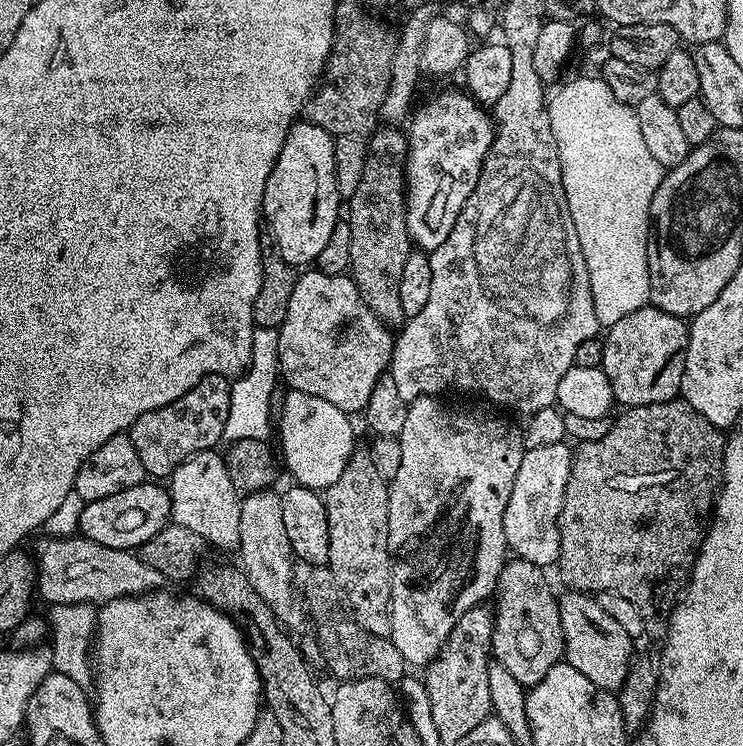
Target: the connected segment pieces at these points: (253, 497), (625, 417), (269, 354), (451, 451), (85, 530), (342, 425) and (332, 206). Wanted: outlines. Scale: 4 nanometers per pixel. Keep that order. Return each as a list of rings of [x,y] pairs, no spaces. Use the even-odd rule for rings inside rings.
[[[275,491],[250,492],[241,499],[238,534],[238,564],[249,576],[254,590],[270,606],[281,625],[299,624],[299,609],[292,598],[292,591],[289,591],[288,559],[292,554],[292,547],[290,538],[286,538],[286,525],[282,522],[282,502]]]
[[[682,398],[667,400],[666,402],[654,402],[650,406],[638,406],[637,408],[625,407],[620,417],[612,420],[612,429],[598,442],[586,442],[576,444],[572,454],[572,469],[566,486],[566,494],[560,511],[560,559],[558,569],[560,576],[568,583],[569,589],[599,594],[613,592],[638,606],[638,610],[644,619],[645,629],[653,632],[656,638],[663,637],[666,631],[668,617],[678,599],[683,593],[684,585],[688,583],[692,575],[692,563],[700,553],[700,543],[704,541],[704,534],[708,531],[710,517],[714,512],[714,501],[720,491],[722,477],[724,475],[724,441],[725,433],[714,427],[694,406],[690,406]]]
[[[256,328],[252,334],[252,357],[243,372],[231,381],[232,389],[230,390],[230,414],[226,418],[226,426],[224,427],[224,440],[231,442],[233,440],[241,440],[242,438],[258,438],[259,440],[268,440],[271,437],[271,432],[274,432],[274,408],[272,412],[272,395],[276,392],[276,380],[278,384],[278,377],[280,376],[280,363],[278,362],[278,338],[280,337],[279,331],[275,328]]]
[[[420,396],[411,401],[406,414],[406,423],[398,437],[402,446],[402,467],[398,474],[390,481],[388,489],[388,548],[392,551],[392,604],[396,618],[404,622],[406,630],[398,630],[398,634],[408,634],[408,628],[414,630],[416,624],[422,620],[422,600],[430,602],[430,614],[426,612],[426,634],[428,634],[428,616],[432,616],[432,652],[438,655],[446,638],[450,638],[450,630],[454,630],[454,622],[466,614],[466,610],[483,605],[484,600],[496,591],[496,582],[504,568],[510,553],[506,542],[506,530],[502,526],[502,518],[506,514],[506,506],[510,502],[510,490],[514,490],[514,478],[518,478],[518,466],[522,466],[522,458],[526,451],[524,446],[524,433],[519,427],[515,428],[508,420],[500,416],[491,416],[488,412],[467,412],[464,408],[451,408],[443,404],[443,399],[434,396]]]
[[[145,482],[138,486],[130,486],[126,490],[118,490],[118,494],[110,494],[106,498],[87,501],[80,512],[79,535],[90,542],[98,542],[98,546],[114,546],[129,550],[139,549],[158,530],[170,523],[172,503],[167,487],[160,482]]]
[[[285,391],[284,409],[278,412],[278,436],[280,432],[279,453],[282,455],[282,464],[288,467],[288,472],[293,476],[295,483],[301,488],[315,488],[327,490],[338,478],[342,476],[342,470],[346,468],[346,462],[351,458],[357,447],[356,432],[352,429],[353,417],[349,413],[338,410],[326,398],[314,398],[314,394],[302,394],[301,392]]]
[[[306,118],[301,119],[286,134],[286,142],[282,142],[282,150],[274,162],[274,170],[270,170],[266,178],[263,223],[267,231],[268,228],[272,231],[272,240],[276,243],[275,251],[285,262],[293,266],[312,266],[325,248],[341,216],[342,197],[338,194],[338,182],[334,176],[334,137],[322,130],[322,126],[312,124]]]

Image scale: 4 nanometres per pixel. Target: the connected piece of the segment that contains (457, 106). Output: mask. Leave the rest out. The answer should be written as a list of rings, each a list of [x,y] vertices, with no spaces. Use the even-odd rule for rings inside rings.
[[[459,91],[438,93],[421,108],[419,105],[406,124],[406,224],[413,245],[429,254],[450,238],[450,230],[454,230],[454,222],[458,222],[466,198],[470,198],[474,186],[478,186],[482,162],[494,135],[489,109],[481,106],[467,91]]]

